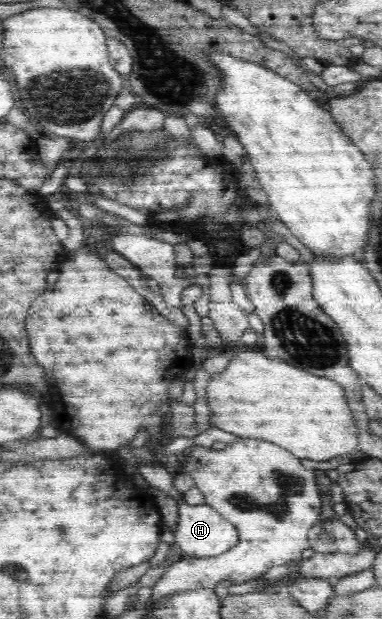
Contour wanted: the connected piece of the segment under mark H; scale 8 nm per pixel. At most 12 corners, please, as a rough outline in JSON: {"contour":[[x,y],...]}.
{"contour":[[179,501],[170,539],[184,556],[217,556],[237,527],[206,503]]}

